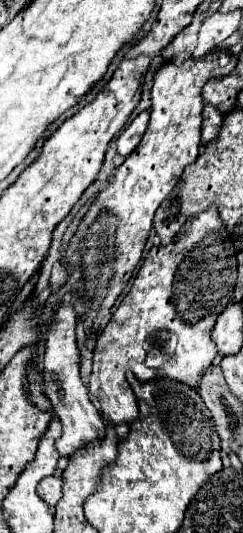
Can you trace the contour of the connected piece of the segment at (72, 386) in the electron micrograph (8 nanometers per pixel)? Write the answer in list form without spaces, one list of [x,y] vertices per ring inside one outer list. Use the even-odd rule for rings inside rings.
[[[73,295],[69,301],[63,301],[61,307],[57,309],[55,319],[53,319],[53,327],[47,333],[47,343],[45,343],[45,353],[43,353],[43,371],[45,371],[45,385],[47,385],[45,393],[51,399],[53,411],[63,425],[63,433],[55,441],[55,447],[57,447],[59,455],[63,455],[63,457],[73,455],[81,447],[85,447],[91,441],[101,439],[105,435],[105,421],[103,421],[99,409],[95,407],[95,403],[89,399],[89,391],[83,385],[81,375],[79,375],[79,349],[75,343],[77,313],[73,309],[75,299],[77,299],[77,295]],[[55,383],[59,383],[59,385],[55,385]],[[57,387],[63,389],[61,399],[57,397]]]

